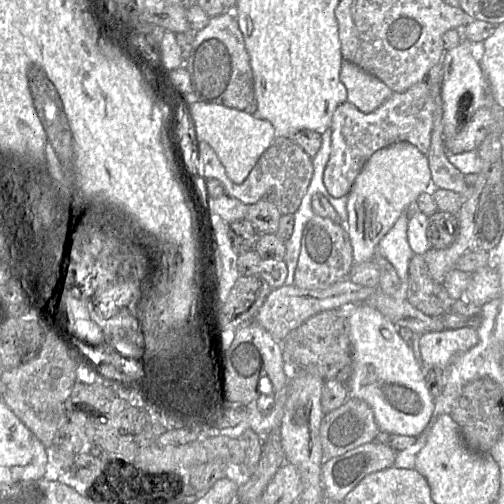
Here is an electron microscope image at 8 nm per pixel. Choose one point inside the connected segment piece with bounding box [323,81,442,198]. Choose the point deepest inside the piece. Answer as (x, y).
(408, 116)

